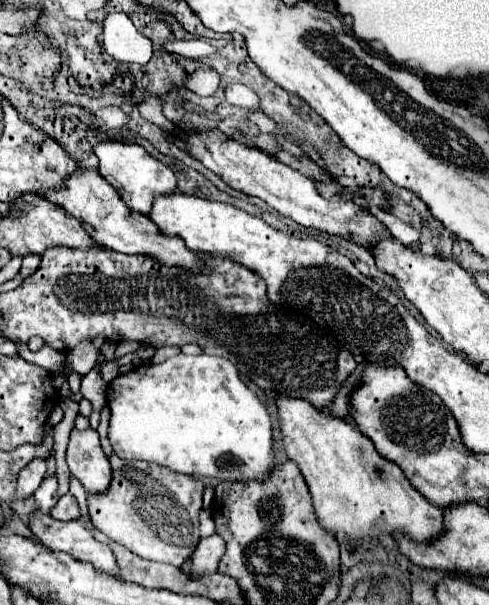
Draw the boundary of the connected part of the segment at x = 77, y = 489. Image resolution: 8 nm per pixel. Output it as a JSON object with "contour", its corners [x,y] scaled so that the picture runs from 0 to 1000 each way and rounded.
{"contour":[[[143,788],[143,815],[155,821],[168,851],[164,851],[160,858],[151,858],[151,861],[119,861],[119,858],[106,858],[102,851],[61,851],[61,864],[57,864],[57,868],[61,868],[65,881],[70,881],[94,904],[102,904],[106,911],[131,911],[131,914],[147,917],[147,921],[160,924],[160,927],[184,927],[200,944],[221,944],[221,947],[245,954],[245,937],[241,937],[241,927],[237,927],[237,917],[233,917],[229,904],[225,904],[221,898],[200,894],[200,891],[188,884],[188,878],[172,868],[172,864],[180,864],[180,855],[184,855],[184,851],[180,851],[180,815],[172,812],[168,798],[164,798],[160,792],[151,792],[151,788]]]}

